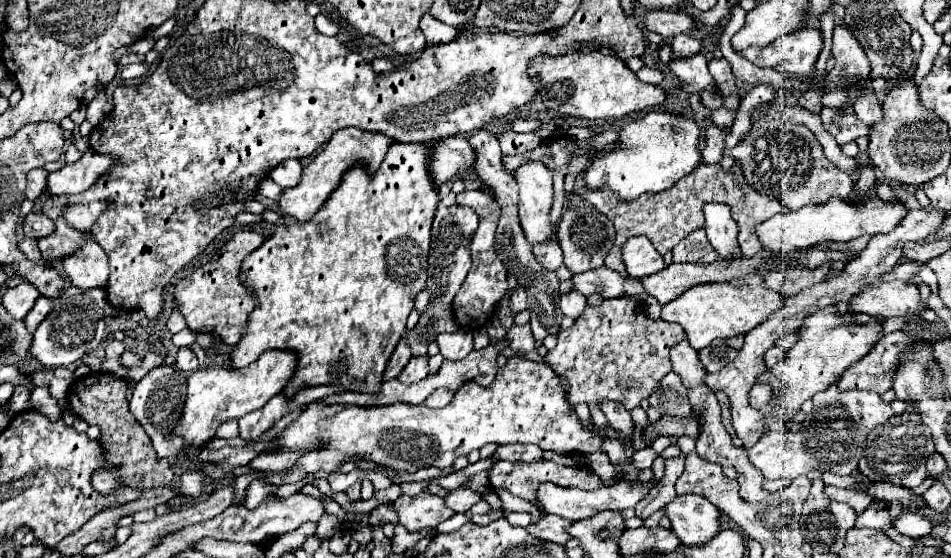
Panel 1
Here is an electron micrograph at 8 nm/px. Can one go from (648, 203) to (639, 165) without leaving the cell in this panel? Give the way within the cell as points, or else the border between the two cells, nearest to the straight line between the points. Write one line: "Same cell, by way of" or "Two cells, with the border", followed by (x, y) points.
Two cells, with the border (589, 188), (609, 187), (612, 191), (618, 192), (618, 195), (623, 200), (634, 200), (646, 193), (667, 191), (684, 177), (691, 175), (696, 169)

